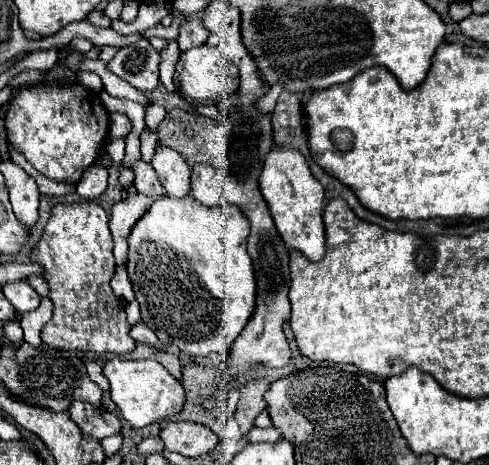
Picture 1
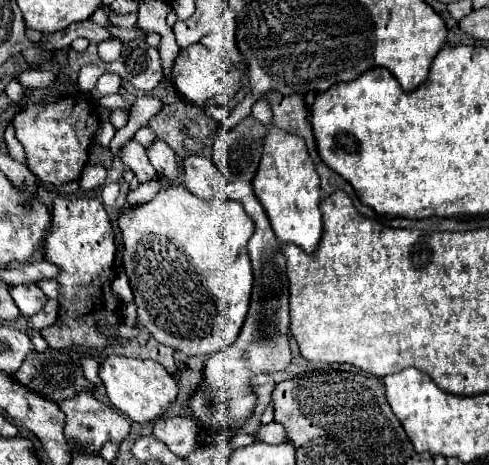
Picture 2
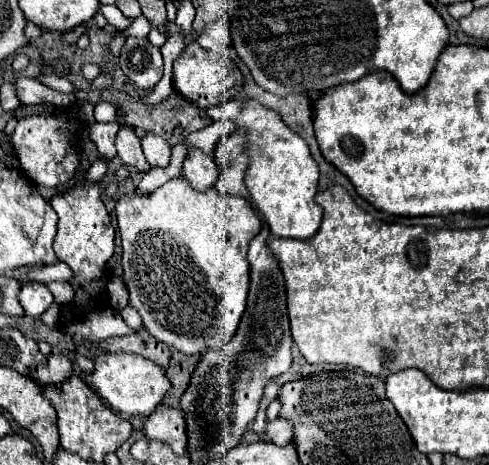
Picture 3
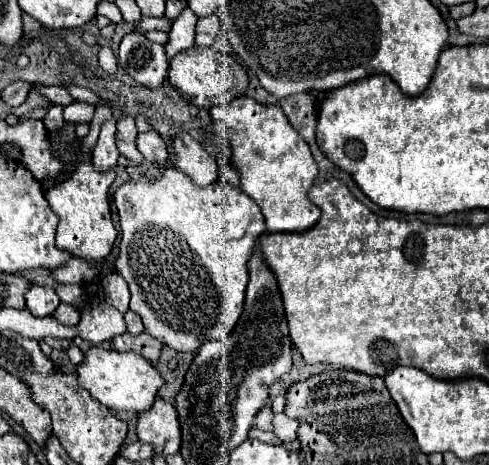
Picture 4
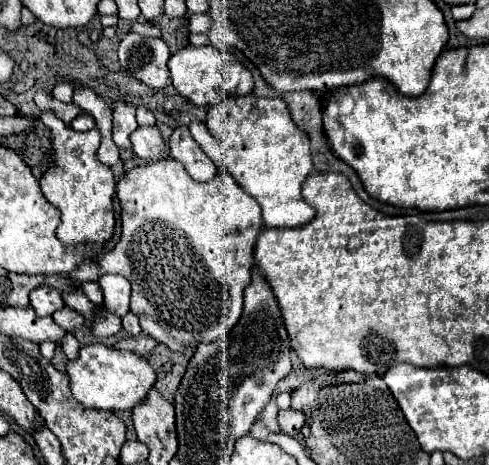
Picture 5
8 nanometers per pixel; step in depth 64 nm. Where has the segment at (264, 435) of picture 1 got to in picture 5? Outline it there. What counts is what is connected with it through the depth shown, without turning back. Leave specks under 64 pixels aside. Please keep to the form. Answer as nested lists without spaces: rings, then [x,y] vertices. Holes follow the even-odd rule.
[[[282,410],[278,414],[278,424],[280,424],[280,432],[288,434],[288,436],[296,436],[300,432],[300,428],[304,426],[306,416],[302,412],[292,412],[292,410]]]

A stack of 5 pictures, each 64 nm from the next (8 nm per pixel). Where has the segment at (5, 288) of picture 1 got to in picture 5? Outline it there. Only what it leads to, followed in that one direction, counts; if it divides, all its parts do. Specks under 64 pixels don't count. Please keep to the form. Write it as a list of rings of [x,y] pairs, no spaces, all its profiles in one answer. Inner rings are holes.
[[[38,286],[30,292],[30,306],[38,316],[50,316],[56,310],[64,308],[64,300],[58,290],[48,286]]]

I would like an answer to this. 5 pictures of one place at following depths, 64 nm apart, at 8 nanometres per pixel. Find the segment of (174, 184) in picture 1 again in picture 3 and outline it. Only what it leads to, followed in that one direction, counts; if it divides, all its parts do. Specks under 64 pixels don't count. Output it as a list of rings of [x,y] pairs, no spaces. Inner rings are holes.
[[[146,134],[142,138],[142,150],[150,166],[166,168],[170,164],[170,146],[166,144],[166,140],[160,140],[160,136]]]

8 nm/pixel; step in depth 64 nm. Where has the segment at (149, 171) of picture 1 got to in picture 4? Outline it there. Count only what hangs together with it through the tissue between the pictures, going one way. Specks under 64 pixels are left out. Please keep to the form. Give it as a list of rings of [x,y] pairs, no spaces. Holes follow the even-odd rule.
[[[120,118],[118,120],[118,132],[116,132],[116,146],[120,150],[120,154],[134,162],[134,164],[142,164],[144,162],[144,156],[138,152],[136,148],[136,124],[132,118]]]

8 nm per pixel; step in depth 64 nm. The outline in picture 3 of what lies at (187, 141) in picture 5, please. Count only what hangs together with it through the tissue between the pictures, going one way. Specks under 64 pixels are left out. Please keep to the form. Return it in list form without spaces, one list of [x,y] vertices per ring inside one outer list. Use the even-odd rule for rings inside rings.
[[[194,148],[188,152],[188,156],[184,160],[182,176],[192,184],[192,188],[196,188],[198,192],[204,192],[216,184],[218,168],[216,168],[216,162],[212,160],[212,156]]]

